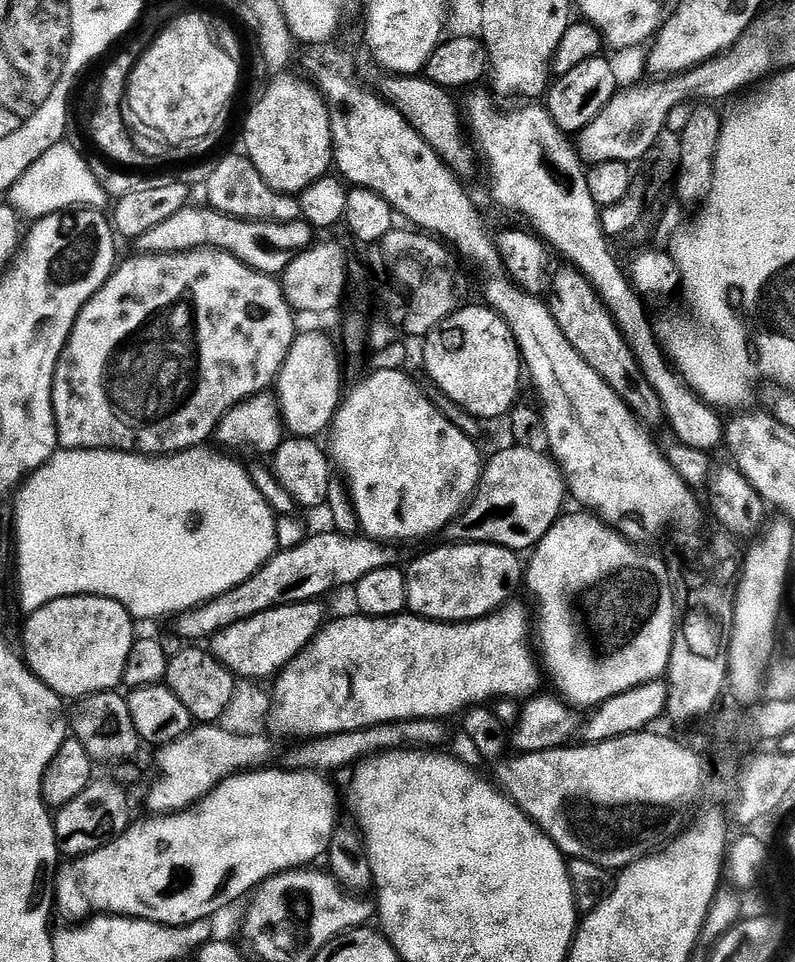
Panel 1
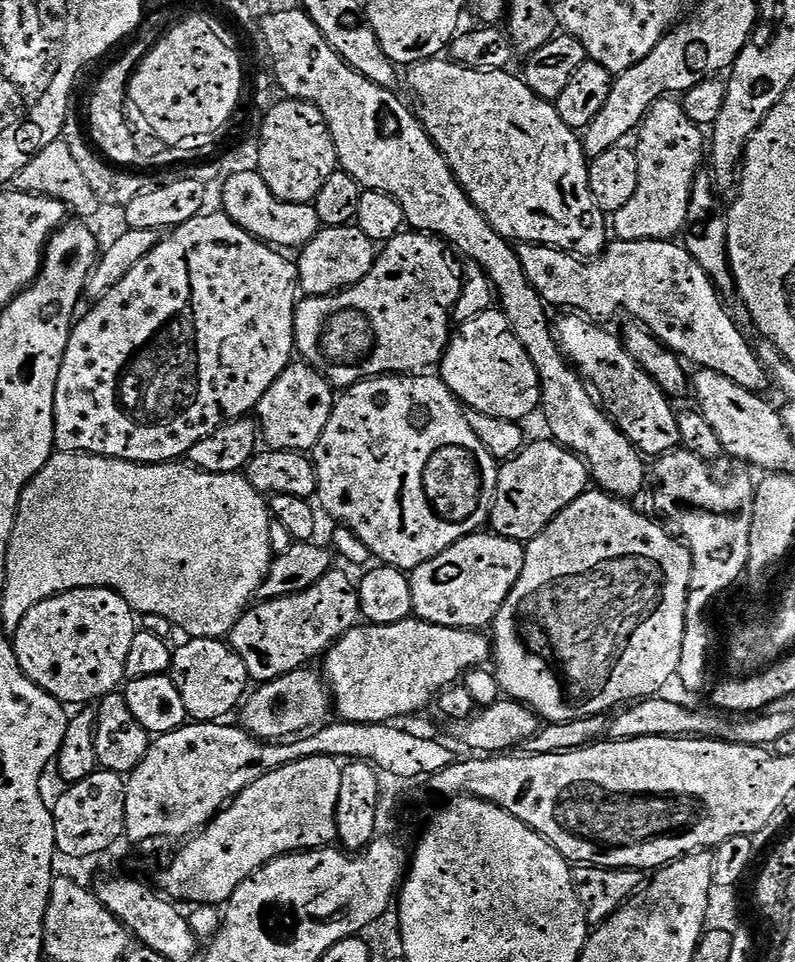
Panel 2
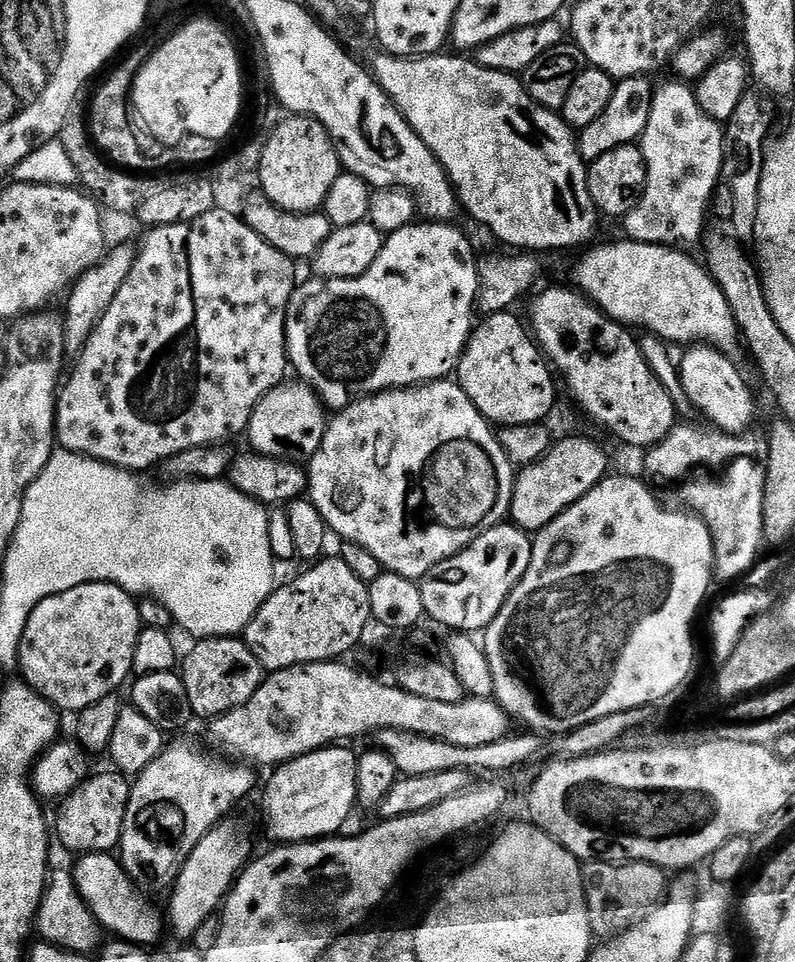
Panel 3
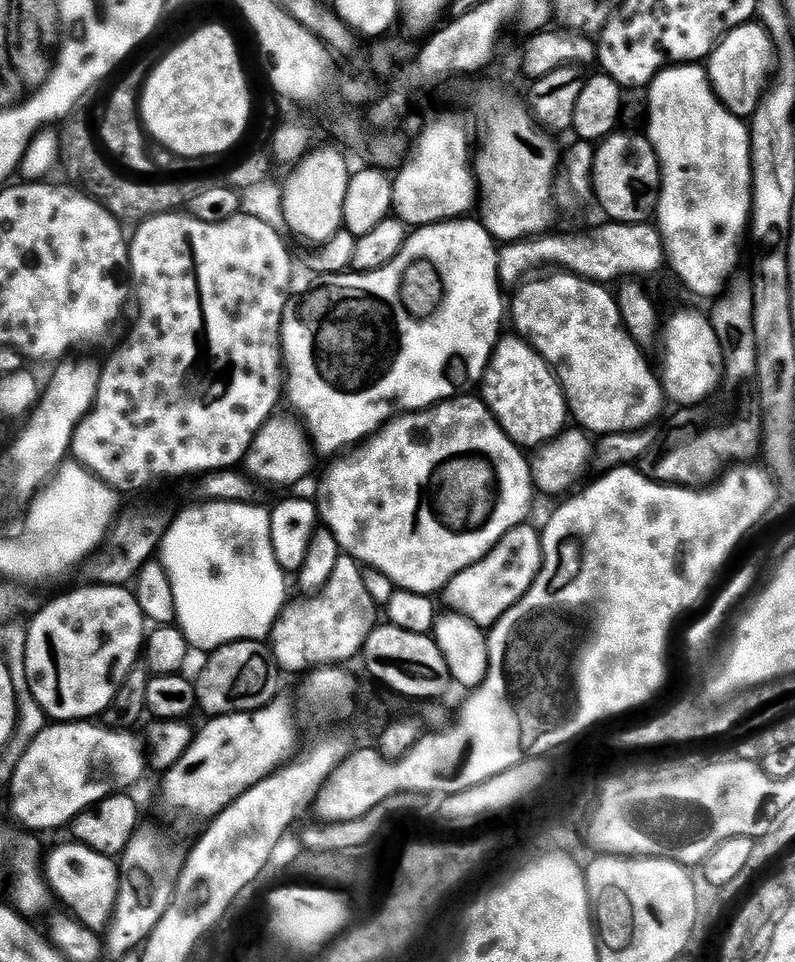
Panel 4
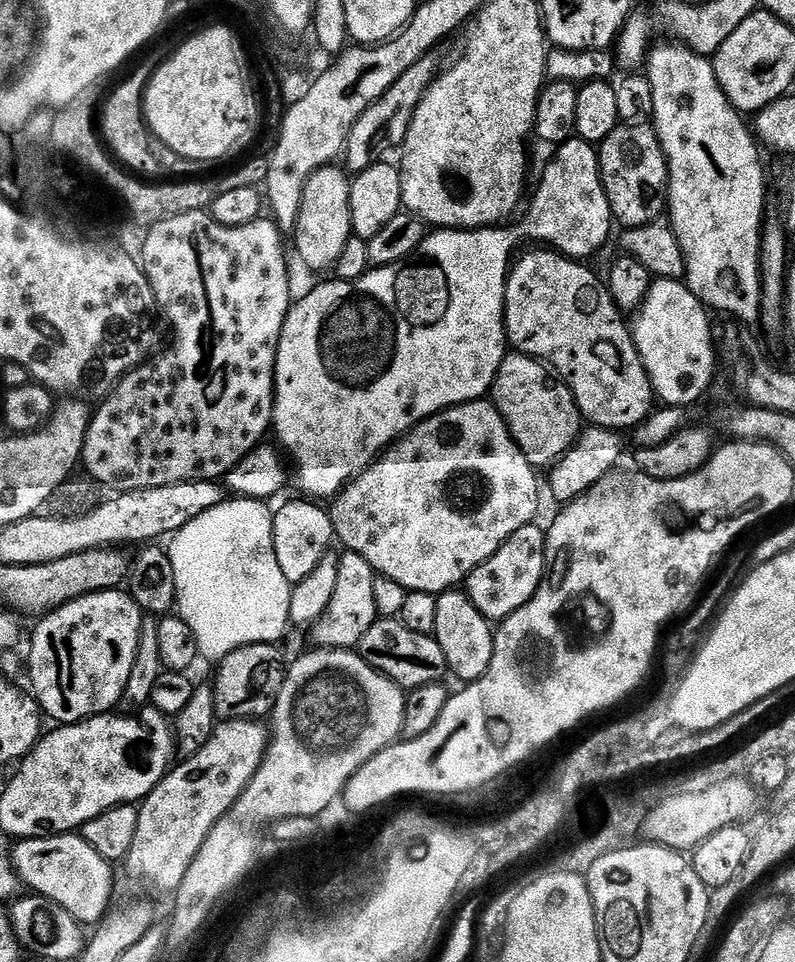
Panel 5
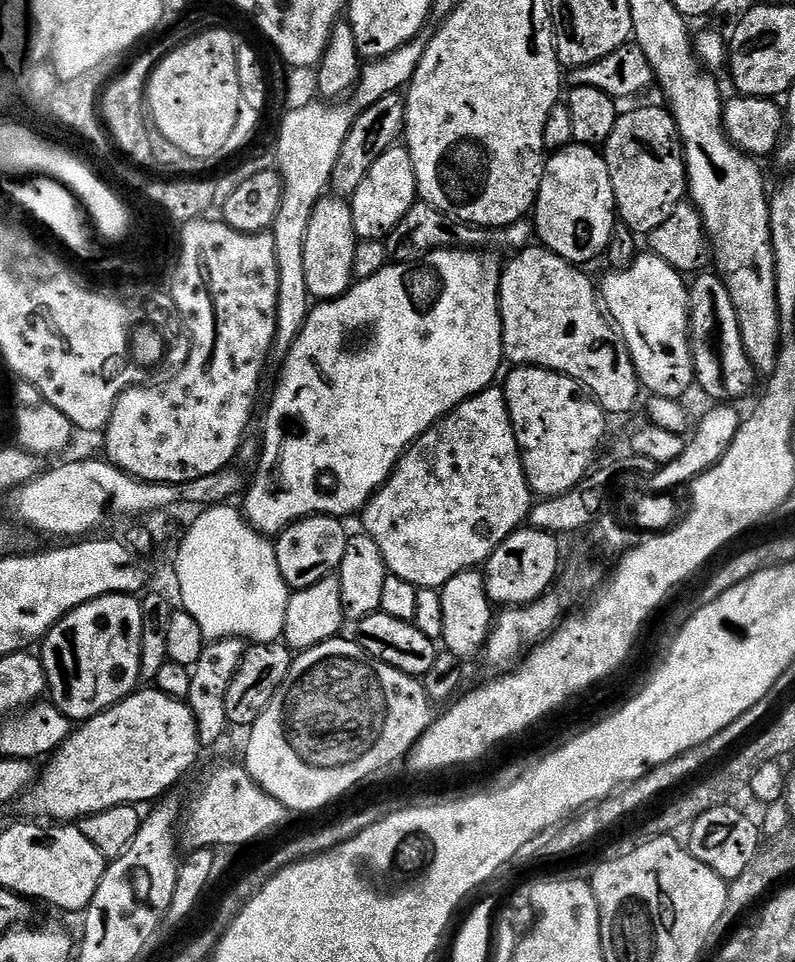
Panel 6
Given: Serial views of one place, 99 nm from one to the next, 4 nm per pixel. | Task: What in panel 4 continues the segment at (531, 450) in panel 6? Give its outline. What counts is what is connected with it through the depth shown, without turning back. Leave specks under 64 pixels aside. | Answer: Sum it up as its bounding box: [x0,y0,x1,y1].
[482,334,570,450]

